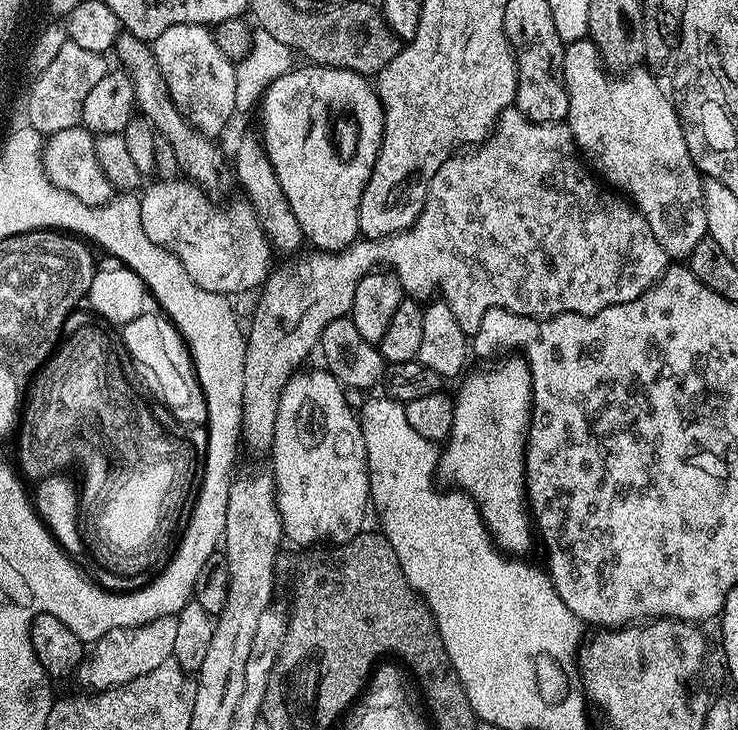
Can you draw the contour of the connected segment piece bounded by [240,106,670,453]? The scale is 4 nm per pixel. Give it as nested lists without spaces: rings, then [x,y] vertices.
[[[510,107],[497,118],[495,128],[489,132],[488,138],[483,144],[473,147],[463,154],[453,154],[448,157],[446,162],[442,162],[442,166],[428,181],[426,195],[419,205],[420,213],[416,221],[412,223],[411,228],[406,229],[405,232],[395,232],[392,236],[383,236],[381,240],[358,238],[349,248],[344,248],[341,252],[312,250],[309,251],[309,256],[297,255],[292,260],[294,261],[293,264],[285,272],[277,272],[277,270],[269,272],[267,279],[258,292],[260,297],[256,300],[256,313],[252,316],[252,325],[249,328],[247,325],[246,328],[244,377],[242,378],[242,418],[240,419],[240,435],[243,447],[245,444],[252,452],[264,451],[264,453],[271,449],[276,410],[286,382],[303,365],[300,363],[311,352],[315,353],[317,351],[320,334],[324,327],[332,320],[339,320],[351,313],[352,295],[358,286],[358,282],[362,282],[362,278],[367,272],[375,272],[379,268],[390,270],[392,275],[396,276],[398,282],[404,287],[405,293],[420,302],[427,301],[439,293],[450,306],[450,310],[454,310],[454,318],[458,318],[458,326],[462,326],[462,330],[469,334],[474,334],[478,330],[478,326],[482,326],[482,314],[486,314],[486,310],[491,308],[505,308],[514,314],[527,316],[533,320],[549,320],[551,316],[566,314],[567,312],[593,316],[607,308],[617,308],[622,302],[632,302],[634,298],[642,295],[666,271],[670,263],[670,257],[664,253],[662,246],[658,246],[658,242],[654,238],[644,215],[629,203],[623,195],[605,187],[589,171],[585,161],[577,155],[577,152],[577,146],[572,140],[572,132],[569,131],[567,123],[534,124],[532,121],[527,120],[516,107]]]

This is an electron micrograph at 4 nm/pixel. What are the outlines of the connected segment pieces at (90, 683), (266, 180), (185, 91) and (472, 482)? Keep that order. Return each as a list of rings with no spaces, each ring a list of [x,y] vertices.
[[[163,616],[137,628],[117,628],[109,631],[96,645],[91,645],[90,655],[78,669],[80,684],[92,688],[93,693],[105,692],[107,688],[123,688],[150,670],[163,668],[172,660],[174,638],[178,631],[176,616]]]
[[[246,138],[239,142],[234,156],[234,170],[239,184],[246,196],[245,199],[255,212],[260,228],[269,240],[271,247],[277,252],[295,255],[304,244],[303,232],[298,226],[298,220],[290,210],[285,194],[278,184],[277,175],[270,166],[269,158],[265,154],[261,143],[256,139]]]
[[[179,24],[170,26],[170,30],[162,30],[150,47],[158,62],[158,70],[162,70],[162,78],[166,78],[166,86],[172,95],[172,101],[185,114],[191,114],[195,123],[202,126],[202,131],[209,138],[219,137],[219,132],[231,122],[236,112],[234,102],[234,61],[226,50],[216,41],[211,27],[206,24]]]
[[[517,358],[506,361],[501,368],[467,376],[459,381],[460,393],[454,396],[454,420],[440,453],[438,472],[441,477],[444,475],[448,483],[445,485],[465,492],[468,499],[476,503],[476,509],[488,527],[488,535],[501,552],[524,554],[532,540],[534,544],[534,524],[530,519],[524,487],[524,446],[532,422],[532,371],[528,369],[526,360]]]

